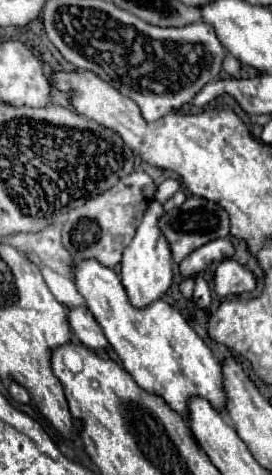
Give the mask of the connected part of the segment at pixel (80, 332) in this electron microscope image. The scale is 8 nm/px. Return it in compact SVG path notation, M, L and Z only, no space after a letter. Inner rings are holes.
M85 306L69 308L67 318L69 318L69 326L73 330L73 336L81 344L85 344L97 352L105 352L109 348L109 342L105 342L105 336L101 334L101 326L97 326L93 314L89 314L89 310Z

